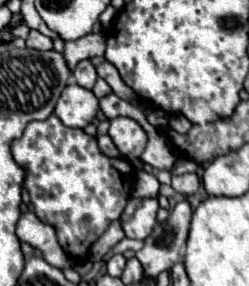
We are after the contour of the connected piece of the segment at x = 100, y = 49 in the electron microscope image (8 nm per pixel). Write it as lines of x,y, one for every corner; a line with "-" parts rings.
88,34
80,40
74,40
74,42
68,42
64,46
64,56
68,60
68,66
74,68
80,60
84,58
92,58
92,56
104,56
104,50
106,50
106,38
104,34

